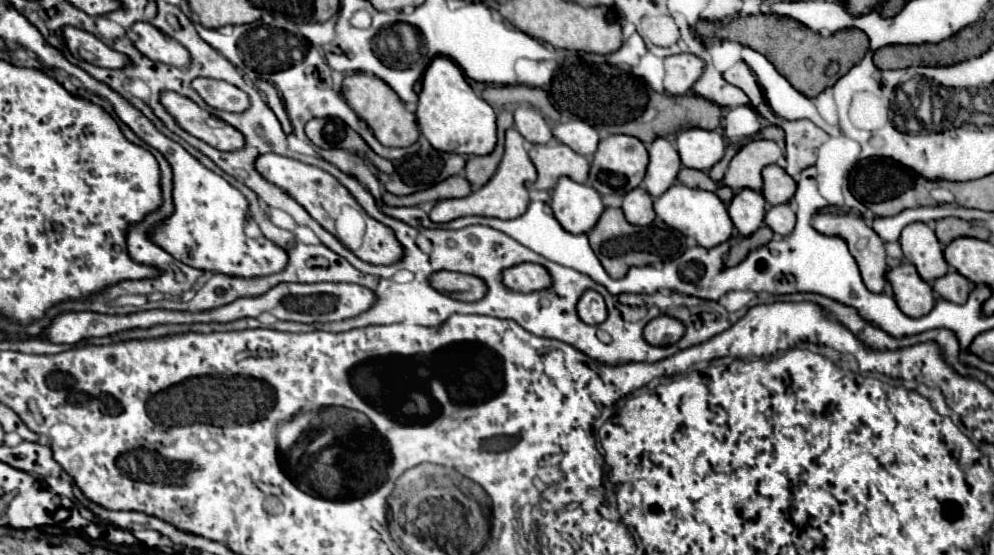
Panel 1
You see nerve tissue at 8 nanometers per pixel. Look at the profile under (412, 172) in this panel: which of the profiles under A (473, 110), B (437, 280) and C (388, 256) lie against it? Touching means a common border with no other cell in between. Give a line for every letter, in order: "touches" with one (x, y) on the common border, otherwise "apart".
A: touches (439, 149)
B: apart
C: apart

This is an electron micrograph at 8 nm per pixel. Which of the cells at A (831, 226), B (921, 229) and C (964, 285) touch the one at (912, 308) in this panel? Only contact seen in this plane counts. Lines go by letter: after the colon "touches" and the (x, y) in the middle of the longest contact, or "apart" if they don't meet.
A: touches (886, 276)
B: touches (917, 271)
C: touches (933, 289)

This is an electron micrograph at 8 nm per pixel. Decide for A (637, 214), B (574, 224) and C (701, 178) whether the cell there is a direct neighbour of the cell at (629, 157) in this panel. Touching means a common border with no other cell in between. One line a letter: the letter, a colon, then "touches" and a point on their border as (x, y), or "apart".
A: touches (630, 190)
B: touches (595, 188)
C: apart

